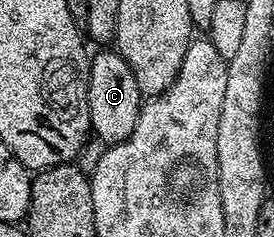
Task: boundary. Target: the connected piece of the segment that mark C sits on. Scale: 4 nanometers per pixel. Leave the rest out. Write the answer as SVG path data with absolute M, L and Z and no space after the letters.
M101 49L89 64L89 92L87 93L87 109L89 110L89 126L94 136L102 139L102 144L112 145L131 137L135 129L135 121L139 121L139 113L143 96L139 89L139 81L135 81L135 73L131 73L131 65L116 49Z

